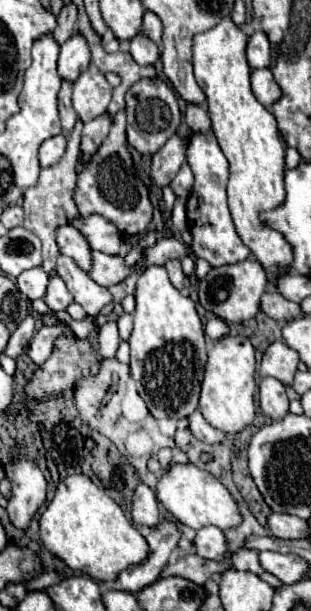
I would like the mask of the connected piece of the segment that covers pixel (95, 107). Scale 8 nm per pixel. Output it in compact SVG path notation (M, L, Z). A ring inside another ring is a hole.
M89 69L79 75L79 79L73 83L73 107L83 123L107 111L111 91L113 89L101 71Z

